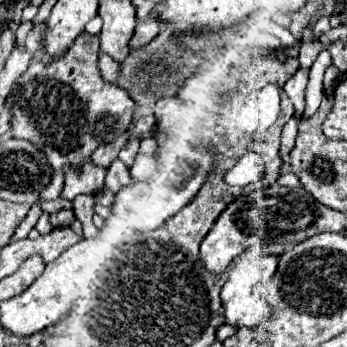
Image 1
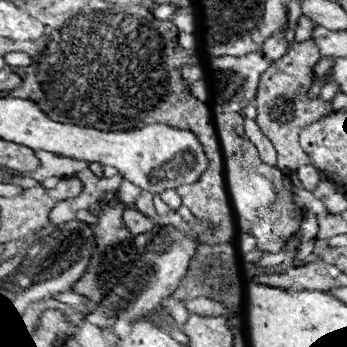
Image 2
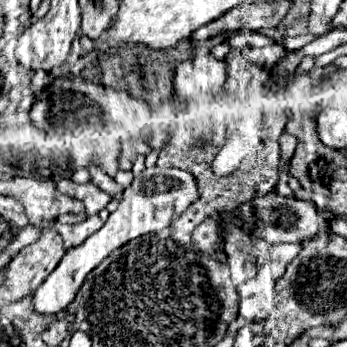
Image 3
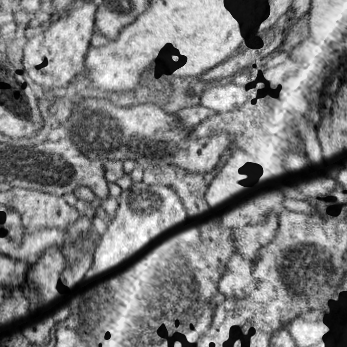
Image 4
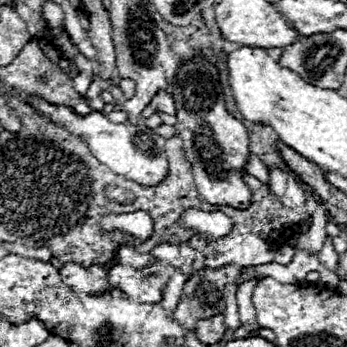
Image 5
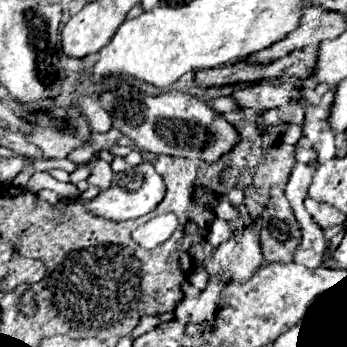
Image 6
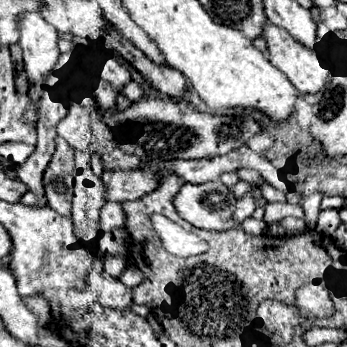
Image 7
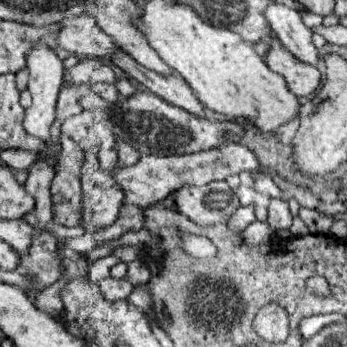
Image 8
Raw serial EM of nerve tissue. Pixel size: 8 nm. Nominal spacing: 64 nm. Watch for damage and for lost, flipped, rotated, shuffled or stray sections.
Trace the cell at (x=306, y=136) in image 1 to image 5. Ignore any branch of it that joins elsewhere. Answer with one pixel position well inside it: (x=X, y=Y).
(x=202, y=299)

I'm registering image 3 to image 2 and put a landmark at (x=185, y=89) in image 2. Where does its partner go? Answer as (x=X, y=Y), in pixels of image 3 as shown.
(x=212, y=240)

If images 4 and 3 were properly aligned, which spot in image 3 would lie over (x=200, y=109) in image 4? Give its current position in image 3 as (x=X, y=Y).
(x=182, y=97)

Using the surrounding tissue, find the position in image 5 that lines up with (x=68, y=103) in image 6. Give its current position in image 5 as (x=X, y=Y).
(x=166, y=44)

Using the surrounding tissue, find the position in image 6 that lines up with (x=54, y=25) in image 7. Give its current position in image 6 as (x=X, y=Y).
(x=335, y=83)

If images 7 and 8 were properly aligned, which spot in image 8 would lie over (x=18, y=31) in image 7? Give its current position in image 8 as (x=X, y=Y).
(x=20, y=49)

